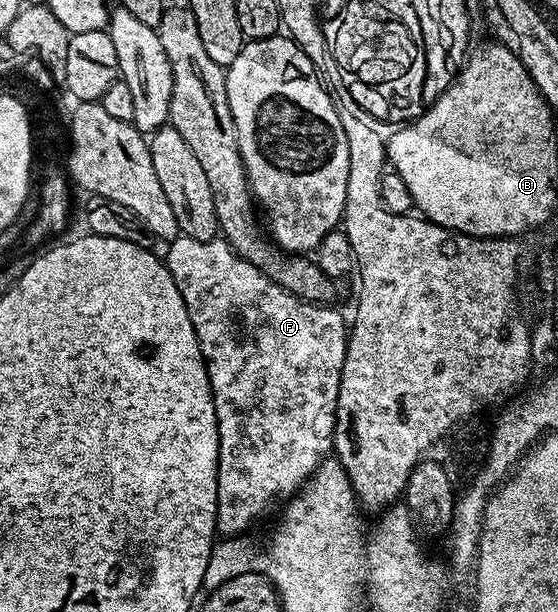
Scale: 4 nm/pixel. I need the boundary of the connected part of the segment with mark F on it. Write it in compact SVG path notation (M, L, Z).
M178 236L164 263L175 280L177 294L183 296L213 389L219 428L217 534L241 536L277 501L296 495L333 450L337 397L349 343L347 318L329 304L295 297L238 256L221 236L206 242Z

